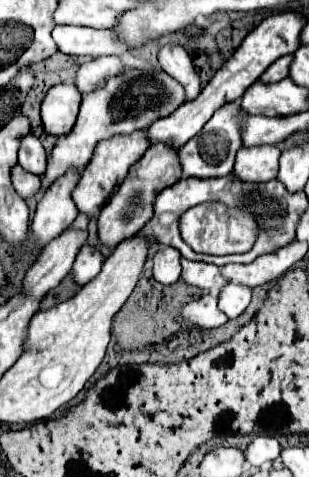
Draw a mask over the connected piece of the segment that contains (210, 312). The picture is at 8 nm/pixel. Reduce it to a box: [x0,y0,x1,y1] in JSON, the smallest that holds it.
[179,294,229,330]

